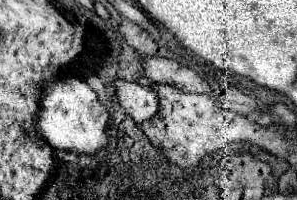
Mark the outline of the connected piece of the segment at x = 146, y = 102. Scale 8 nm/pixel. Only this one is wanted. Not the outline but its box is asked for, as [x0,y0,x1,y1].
[115,79,159,125]

